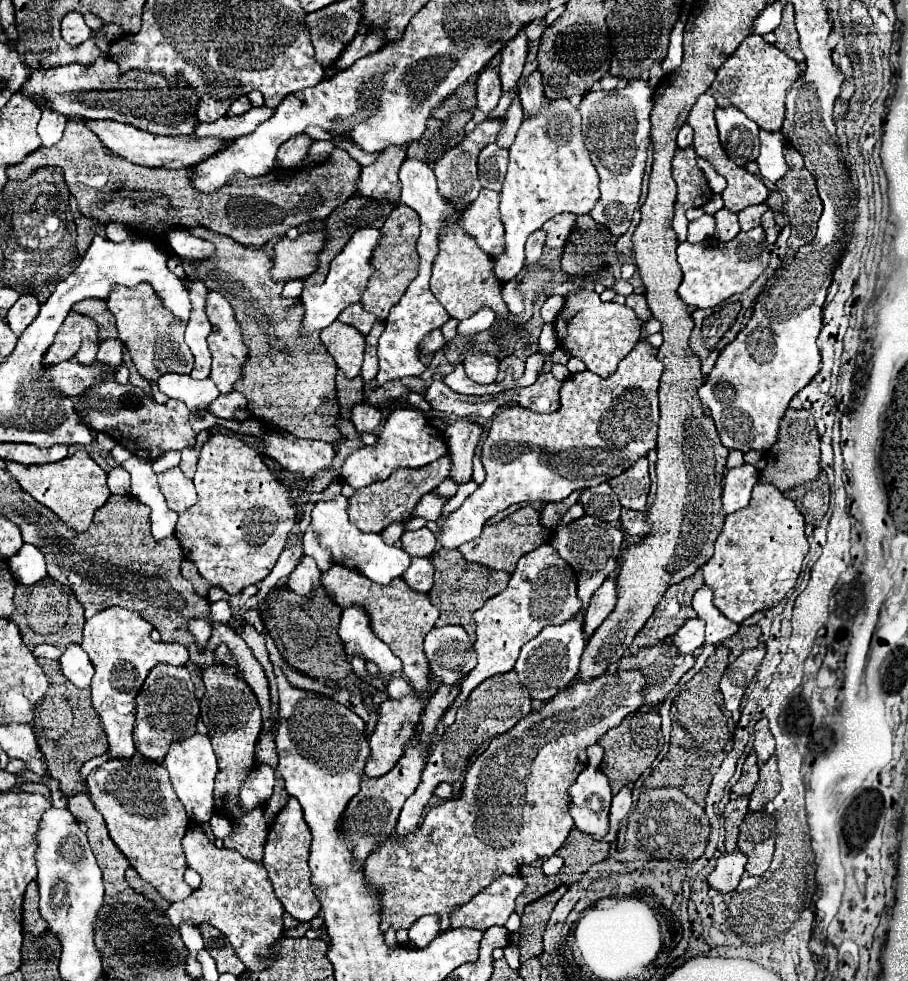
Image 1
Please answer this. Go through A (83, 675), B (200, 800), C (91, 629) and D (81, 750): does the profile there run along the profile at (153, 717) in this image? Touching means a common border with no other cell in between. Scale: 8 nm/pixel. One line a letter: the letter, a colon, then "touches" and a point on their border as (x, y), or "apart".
A: apart
B: touches (176, 742)
C: touches (139, 691)
D: apart

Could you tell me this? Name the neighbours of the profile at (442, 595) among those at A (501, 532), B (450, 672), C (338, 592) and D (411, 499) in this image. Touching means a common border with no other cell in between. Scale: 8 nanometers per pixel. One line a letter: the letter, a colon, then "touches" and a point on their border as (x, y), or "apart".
A: touches (481, 564)
B: touches (455, 625)
C: touches (435, 608)
D: apart

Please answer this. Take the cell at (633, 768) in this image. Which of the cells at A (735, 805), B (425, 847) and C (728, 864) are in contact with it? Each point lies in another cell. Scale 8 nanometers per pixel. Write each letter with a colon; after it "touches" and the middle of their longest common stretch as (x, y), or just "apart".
A: apart
B: touches (616, 726)
C: apart

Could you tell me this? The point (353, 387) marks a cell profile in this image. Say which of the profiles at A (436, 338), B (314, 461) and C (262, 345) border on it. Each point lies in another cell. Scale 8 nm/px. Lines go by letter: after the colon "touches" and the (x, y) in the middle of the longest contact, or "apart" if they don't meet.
A: apart
B: apart
C: touches (335, 395)

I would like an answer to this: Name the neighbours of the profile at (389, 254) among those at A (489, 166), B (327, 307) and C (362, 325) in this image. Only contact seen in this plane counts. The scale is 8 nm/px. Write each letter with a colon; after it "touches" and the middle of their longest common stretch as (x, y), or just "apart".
A: apart
B: touches (372, 264)
C: touches (368, 310)

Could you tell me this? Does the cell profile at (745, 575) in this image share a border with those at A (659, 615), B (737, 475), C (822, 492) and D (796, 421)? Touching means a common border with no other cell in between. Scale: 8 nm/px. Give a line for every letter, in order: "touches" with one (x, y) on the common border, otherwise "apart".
A: touches (702, 575)
B: touches (747, 503)
C: touches (796, 505)
D: touches (773, 486)

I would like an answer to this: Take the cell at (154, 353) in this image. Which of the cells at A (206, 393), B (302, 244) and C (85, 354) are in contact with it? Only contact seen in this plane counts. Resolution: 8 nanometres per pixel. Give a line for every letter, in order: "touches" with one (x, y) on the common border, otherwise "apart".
A: touches (173, 372)
B: apart
C: apart

